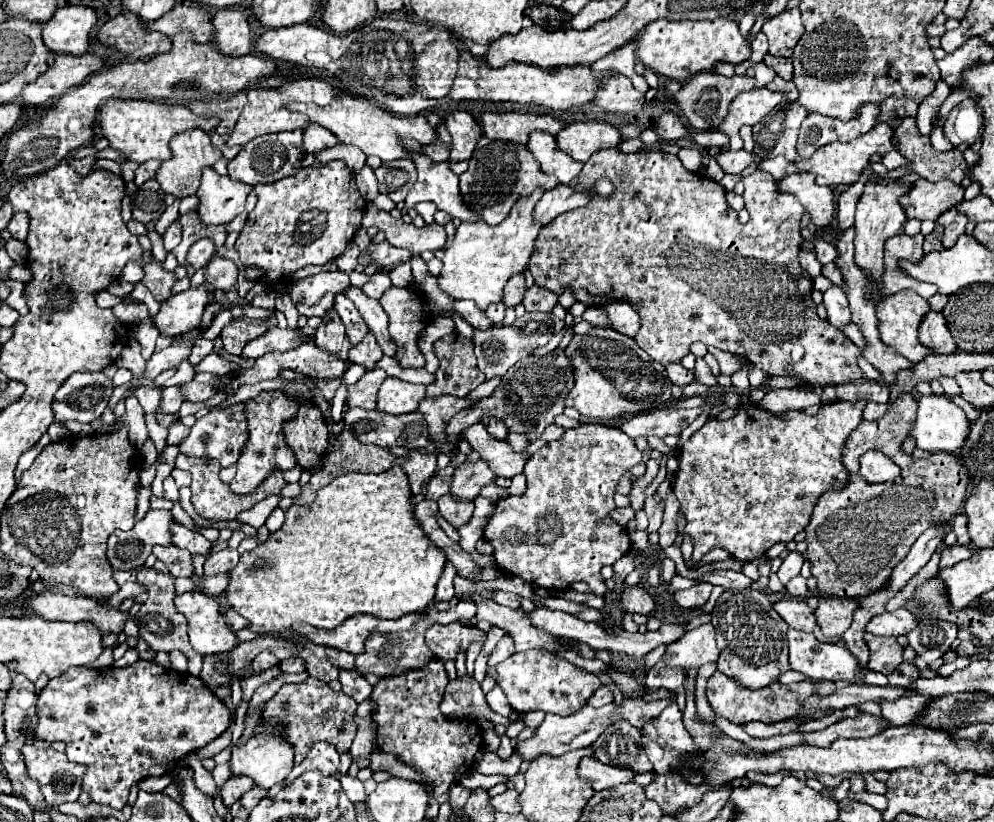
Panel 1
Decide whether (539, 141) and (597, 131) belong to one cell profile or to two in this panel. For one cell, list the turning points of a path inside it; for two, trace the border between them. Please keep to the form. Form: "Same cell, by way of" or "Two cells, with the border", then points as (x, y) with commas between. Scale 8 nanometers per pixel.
Two cells, with the border (555, 136), (555, 143), (559, 151), (565, 152), (568, 156), (574, 158), (574, 160), (584, 163)

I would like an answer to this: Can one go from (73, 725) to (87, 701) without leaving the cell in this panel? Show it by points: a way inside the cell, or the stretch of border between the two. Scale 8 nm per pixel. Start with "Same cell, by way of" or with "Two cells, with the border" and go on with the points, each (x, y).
Same cell, by way of (77, 709)

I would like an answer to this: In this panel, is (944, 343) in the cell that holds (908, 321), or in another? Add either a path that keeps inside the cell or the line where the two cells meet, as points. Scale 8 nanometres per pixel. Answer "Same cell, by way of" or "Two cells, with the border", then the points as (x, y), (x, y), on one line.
Two cells, with the border (929, 309), (923, 317), (922, 323), (918, 326), (920, 342), (929, 349)

